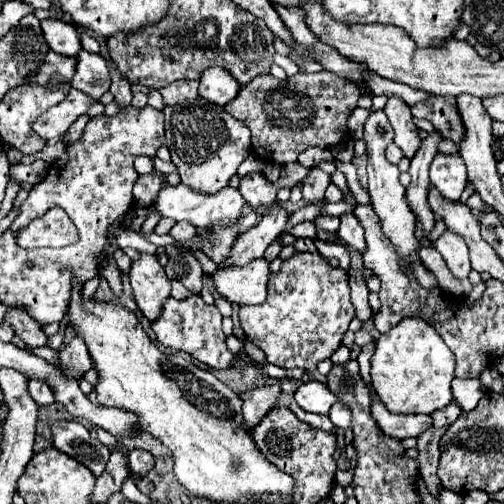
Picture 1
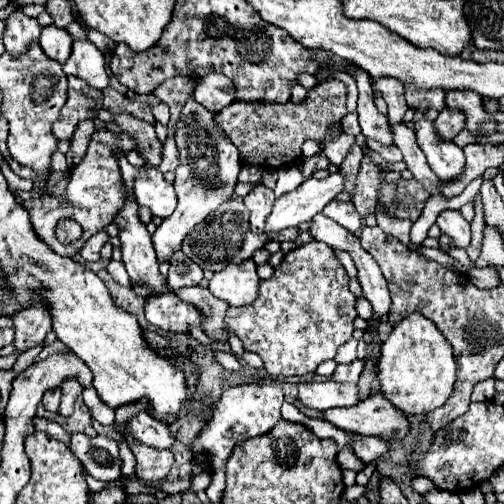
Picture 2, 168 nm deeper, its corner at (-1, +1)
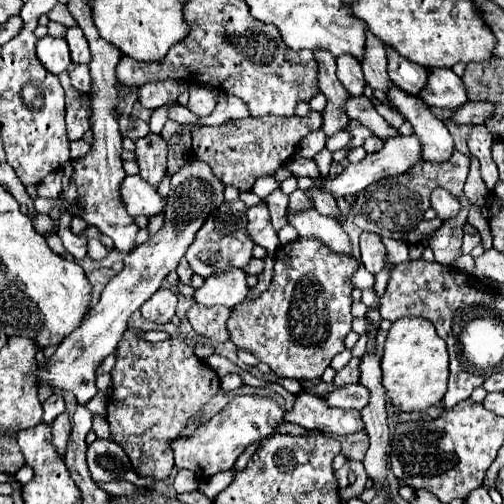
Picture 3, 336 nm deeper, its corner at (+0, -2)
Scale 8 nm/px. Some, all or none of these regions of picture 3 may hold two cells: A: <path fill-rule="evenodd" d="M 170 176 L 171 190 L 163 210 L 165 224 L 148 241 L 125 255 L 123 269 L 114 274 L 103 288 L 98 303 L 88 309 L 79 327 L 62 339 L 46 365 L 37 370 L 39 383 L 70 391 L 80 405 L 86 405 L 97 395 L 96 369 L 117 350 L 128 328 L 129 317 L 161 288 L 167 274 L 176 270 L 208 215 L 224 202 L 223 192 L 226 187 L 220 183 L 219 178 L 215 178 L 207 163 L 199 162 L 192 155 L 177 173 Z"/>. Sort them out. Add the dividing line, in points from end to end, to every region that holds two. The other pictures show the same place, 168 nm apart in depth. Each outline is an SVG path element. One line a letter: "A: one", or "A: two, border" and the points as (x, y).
A: one

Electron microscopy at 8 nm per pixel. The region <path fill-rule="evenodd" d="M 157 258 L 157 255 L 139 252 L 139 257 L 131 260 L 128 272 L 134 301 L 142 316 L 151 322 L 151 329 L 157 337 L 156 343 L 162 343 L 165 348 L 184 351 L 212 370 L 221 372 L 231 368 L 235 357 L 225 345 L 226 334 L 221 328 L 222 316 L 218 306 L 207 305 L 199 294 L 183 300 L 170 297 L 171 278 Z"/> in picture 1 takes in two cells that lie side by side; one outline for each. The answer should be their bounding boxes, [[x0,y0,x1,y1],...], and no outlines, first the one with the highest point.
[[128,252,172,322],[150,294,235,372]]

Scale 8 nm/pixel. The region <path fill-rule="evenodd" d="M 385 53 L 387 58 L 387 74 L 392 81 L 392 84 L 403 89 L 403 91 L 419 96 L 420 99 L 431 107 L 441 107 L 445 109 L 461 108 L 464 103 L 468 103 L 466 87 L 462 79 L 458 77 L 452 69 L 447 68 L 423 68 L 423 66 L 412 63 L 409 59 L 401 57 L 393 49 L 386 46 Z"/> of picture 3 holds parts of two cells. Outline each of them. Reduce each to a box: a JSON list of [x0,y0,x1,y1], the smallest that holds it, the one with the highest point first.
[[385,46,427,96],[418,67,468,110]]

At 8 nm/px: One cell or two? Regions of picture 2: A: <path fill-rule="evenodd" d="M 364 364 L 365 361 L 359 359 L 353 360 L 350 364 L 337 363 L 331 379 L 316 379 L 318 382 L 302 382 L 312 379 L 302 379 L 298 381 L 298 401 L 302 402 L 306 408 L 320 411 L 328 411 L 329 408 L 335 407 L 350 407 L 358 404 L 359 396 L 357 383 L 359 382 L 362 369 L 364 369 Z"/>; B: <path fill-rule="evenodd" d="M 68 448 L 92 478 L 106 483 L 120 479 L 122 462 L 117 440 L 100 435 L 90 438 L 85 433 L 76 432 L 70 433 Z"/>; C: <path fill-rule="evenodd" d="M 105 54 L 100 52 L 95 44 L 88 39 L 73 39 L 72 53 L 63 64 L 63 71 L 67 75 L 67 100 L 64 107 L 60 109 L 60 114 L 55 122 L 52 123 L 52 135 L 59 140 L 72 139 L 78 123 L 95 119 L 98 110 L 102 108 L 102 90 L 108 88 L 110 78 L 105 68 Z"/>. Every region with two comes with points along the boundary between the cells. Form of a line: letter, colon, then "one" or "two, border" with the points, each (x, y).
A: two, border (330, 379), (336, 382), (356, 384)
B: one
C: two, border (67, 76), (74, 75), (89, 86), (101, 90)

